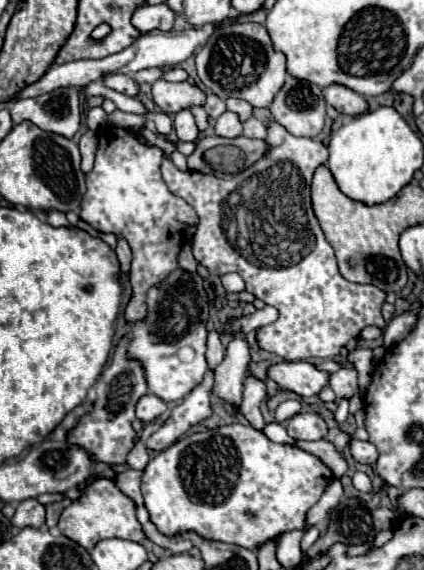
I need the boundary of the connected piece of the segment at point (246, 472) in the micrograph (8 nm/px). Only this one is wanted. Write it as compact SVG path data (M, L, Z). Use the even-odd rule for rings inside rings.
M230 424L184 436L164 452L156 454L144 468L142 494L152 524L164 536L196 532L204 540L238 544L242 548L256 550L284 532L302 528L306 510L320 500L330 482L332 472L320 458L296 446L276 444L252 426Z

